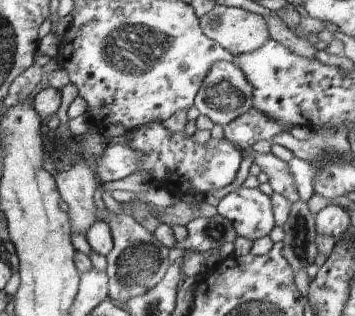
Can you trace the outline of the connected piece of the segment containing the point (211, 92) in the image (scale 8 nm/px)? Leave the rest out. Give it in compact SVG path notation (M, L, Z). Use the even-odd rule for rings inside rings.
M233 61L218 62L213 66L209 76L205 79L205 84L201 87L196 107L201 114L208 116L215 124L221 124L225 128L253 109L253 83L245 71Z

